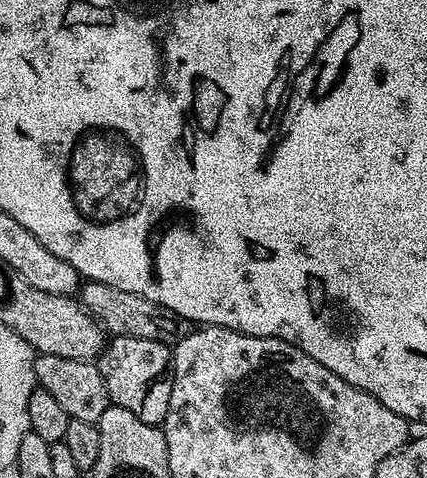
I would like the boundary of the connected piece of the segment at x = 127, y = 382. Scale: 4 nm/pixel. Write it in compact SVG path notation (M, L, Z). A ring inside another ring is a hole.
M113 336L96 361L103 374L103 382L107 382L110 401L123 406L123 410L131 410L135 418L143 418L143 422L158 426L164 425L165 415L171 406L172 363L170 345L130 336Z

